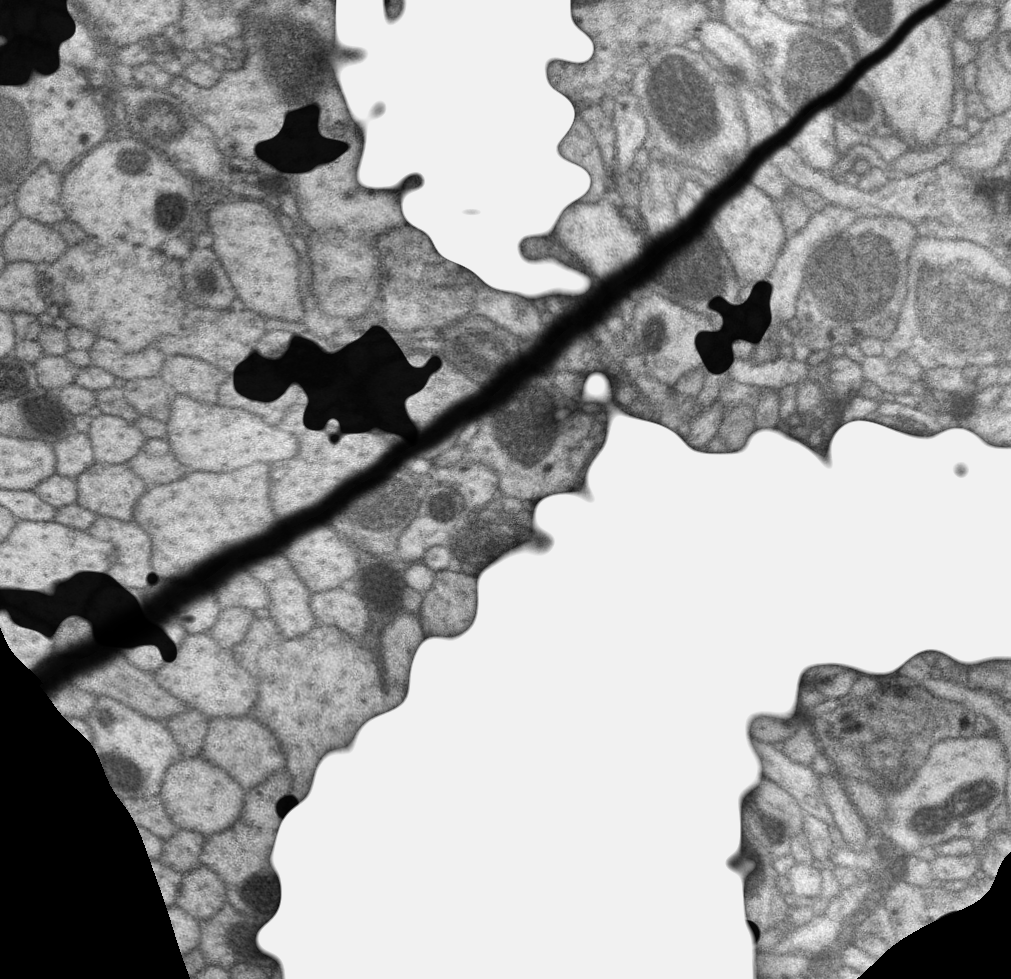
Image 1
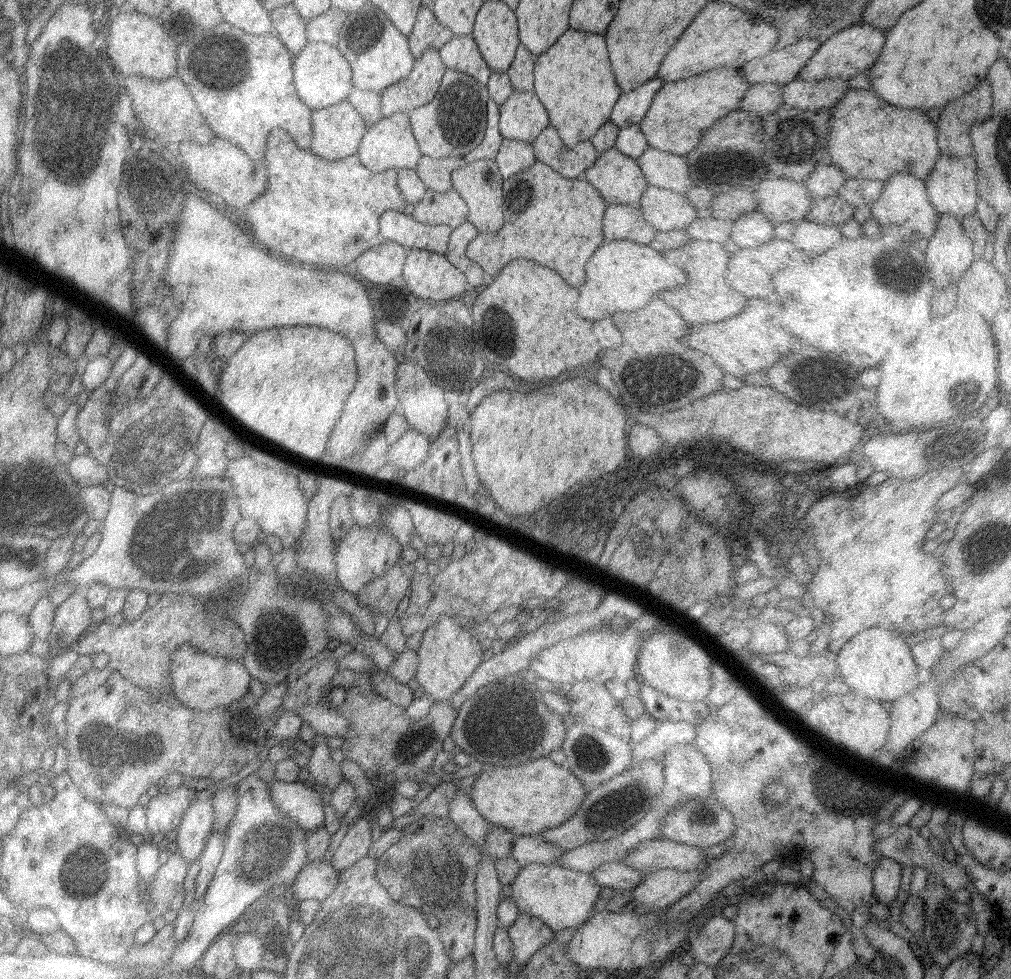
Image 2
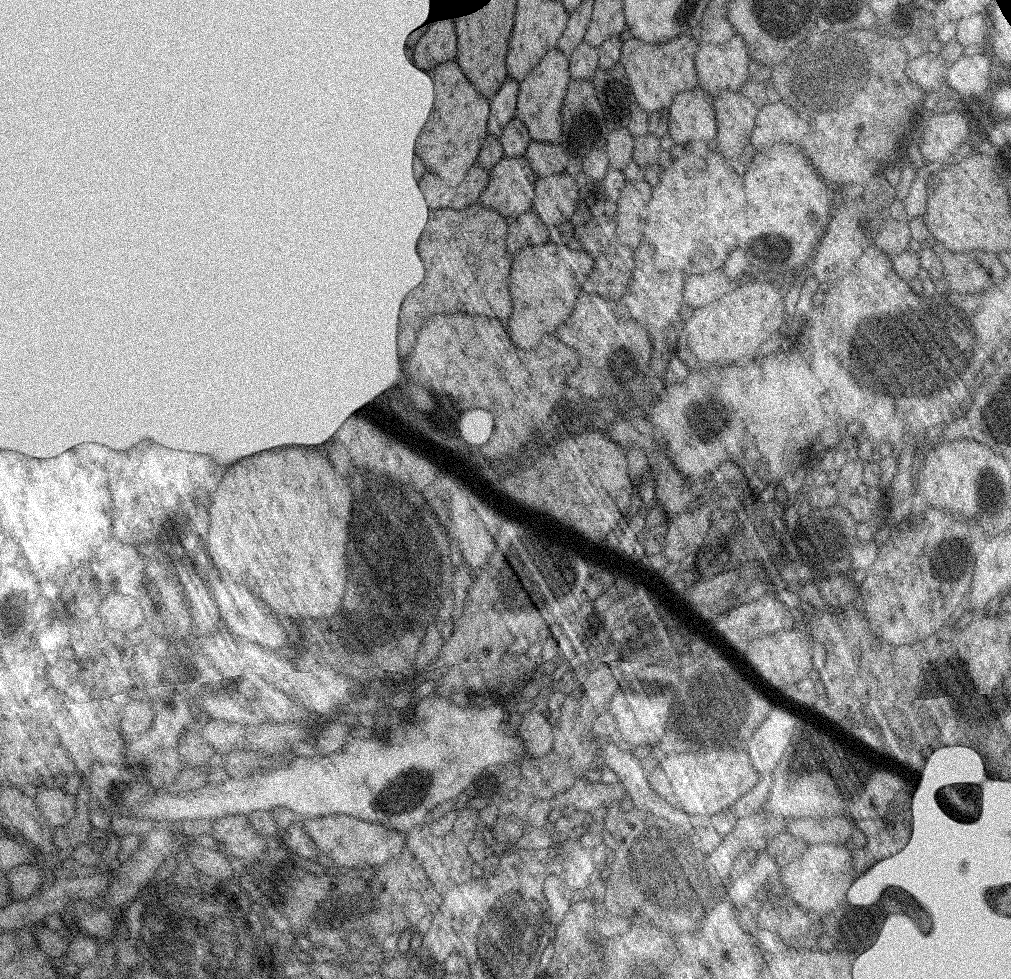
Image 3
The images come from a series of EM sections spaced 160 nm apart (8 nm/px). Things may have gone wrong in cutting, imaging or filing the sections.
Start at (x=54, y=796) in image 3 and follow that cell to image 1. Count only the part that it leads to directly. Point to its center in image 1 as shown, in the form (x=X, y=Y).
(x=805, y=881)

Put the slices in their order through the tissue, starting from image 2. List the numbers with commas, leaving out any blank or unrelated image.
2, 1, 3

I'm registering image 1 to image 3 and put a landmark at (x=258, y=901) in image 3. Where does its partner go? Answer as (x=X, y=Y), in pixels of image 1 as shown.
(x=824, y=694)

